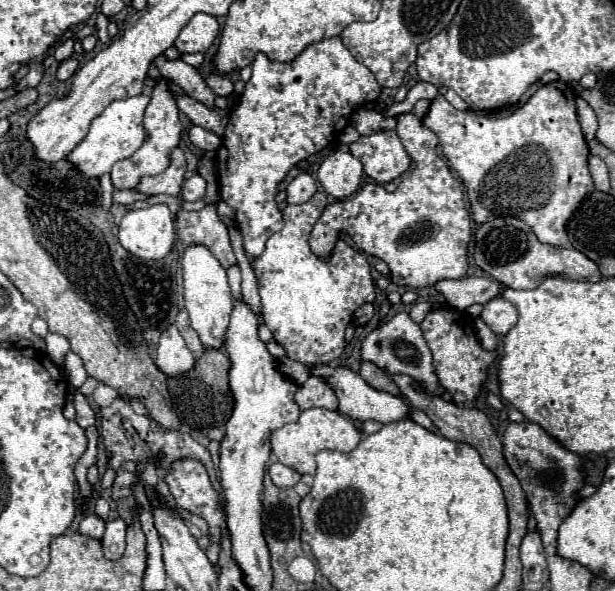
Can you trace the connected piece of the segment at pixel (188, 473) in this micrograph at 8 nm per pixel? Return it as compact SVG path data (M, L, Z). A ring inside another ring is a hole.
M191 458L189 460L179 460L171 466L171 472L167 474L165 480L167 480L169 490L171 490L179 508L189 510L189 512L193 512L193 514L197 514L197 516L201 516L209 522L209 536L213 540L213 546L207 548L207 558L215 564L215 570L219 570L217 568L217 556L219 556L219 538L221 538L221 526L225 522L225 512L219 506L221 498L213 490L211 482L209 482L209 476L207 476L207 470L203 468L203 464L199 460L191 460Z

